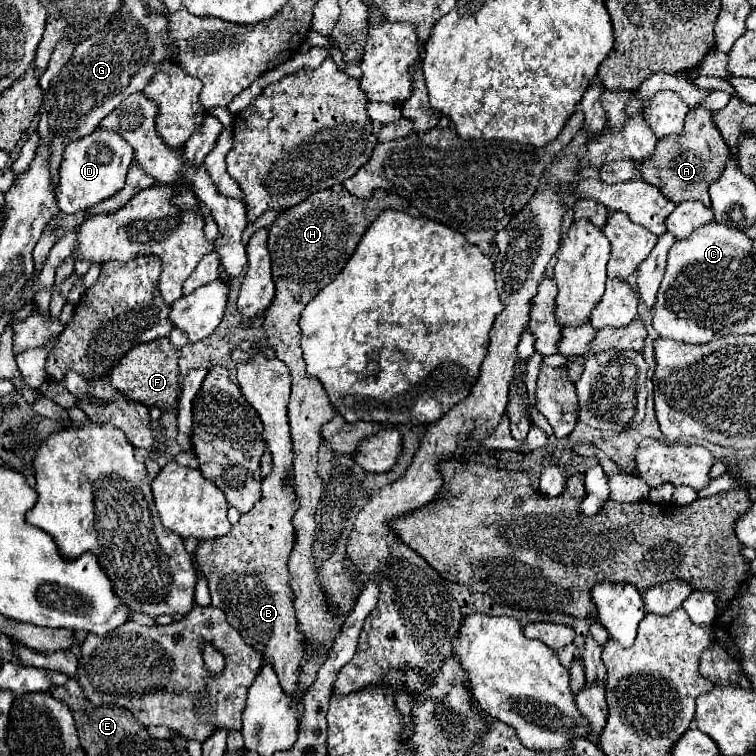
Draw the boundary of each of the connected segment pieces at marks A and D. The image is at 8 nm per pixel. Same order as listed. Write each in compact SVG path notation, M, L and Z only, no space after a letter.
M694 108L686 114L686 126L682 136L668 136L658 140L654 156L642 162L642 176L646 182L662 190L674 204L686 200L700 200L710 206L708 188L722 176L726 164L730 160L730 150L718 132L712 114L704 108Z
M94 130L90 136L68 144L60 166L60 188L56 194L60 210L66 214L78 214L116 194L124 186L130 162L132 148L116 132Z

